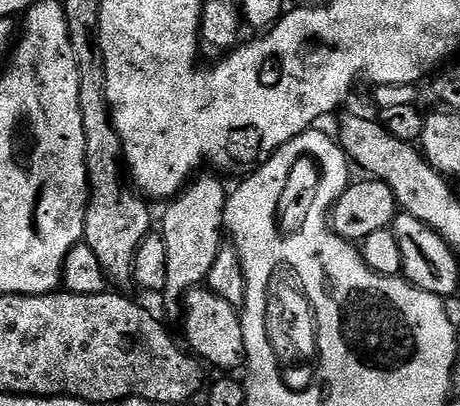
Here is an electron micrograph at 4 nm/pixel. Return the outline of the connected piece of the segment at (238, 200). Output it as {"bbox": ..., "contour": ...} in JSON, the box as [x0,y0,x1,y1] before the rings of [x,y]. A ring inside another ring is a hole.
{"bbox":[223,130,349,314],"contour":[[[308,130],[294,136],[289,142],[281,145],[268,160],[263,161],[250,173],[248,180],[240,182],[227,197],[223,226],[235,253],[239,255],[239,262],[243,267],[245,282],[247,283],[247,299],[245,308],[248,313],[254,314],[259,308],[259,300],[263,300],[263,283],[267,280],[267,274],[274,268],[273,252],[274,221],[272,217],[277,214],[276,197],[279,196],[283,186],[284,177],[292,160],[301,152],[314,152],[323,161],[323,164],[335,164],[335,188],[327,192],[327,200],[338,200],[349,183],[347,168],[349,161],[342,148],[339,147],[334,135],[326,136],[320,130]],[[232,240],[232,241],[231,241]]]}

